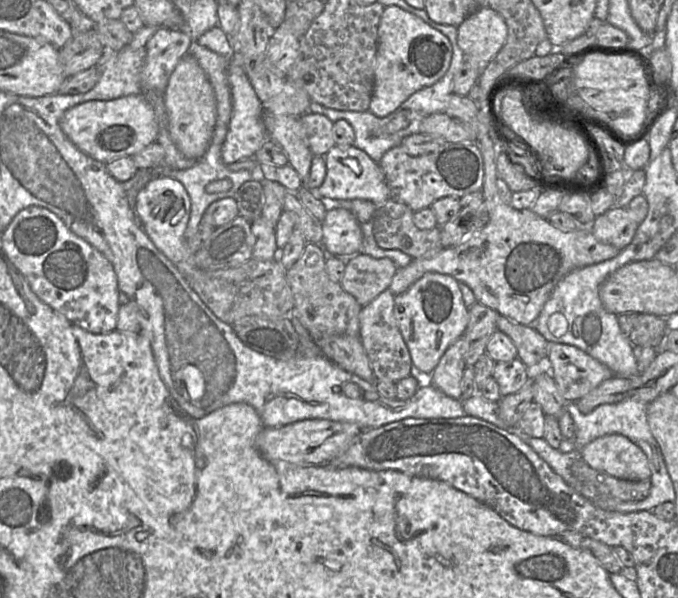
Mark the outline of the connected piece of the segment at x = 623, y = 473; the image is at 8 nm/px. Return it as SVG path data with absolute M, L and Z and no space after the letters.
M611 434L599 437L585 445L580 453L591 468L612 477L629 481L650 479L645 453L625 436Z

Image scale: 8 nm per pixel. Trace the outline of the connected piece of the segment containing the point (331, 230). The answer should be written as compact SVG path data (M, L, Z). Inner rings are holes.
M341 207L326 210L320 221L323 251L346 261L361 251L362 244L362 227L352 212Z

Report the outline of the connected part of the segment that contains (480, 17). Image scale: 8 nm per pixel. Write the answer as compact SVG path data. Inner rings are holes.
M480 7L457 27L457 44L478 76L502 48L506 38L504 18L488 7Z

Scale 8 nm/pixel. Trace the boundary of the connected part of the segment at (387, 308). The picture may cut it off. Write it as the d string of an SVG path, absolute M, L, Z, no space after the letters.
M389 289L362 307L359 313L359 339L369 359L376 381L394 384L411 376L412 362L407 346L397 328L393 316L394 297Z

